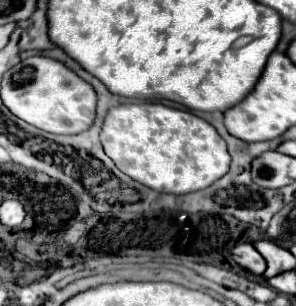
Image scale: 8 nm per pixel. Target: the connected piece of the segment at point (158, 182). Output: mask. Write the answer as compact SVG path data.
M161 102L119 104L105 116L101 144L115 166L157 192L187 194L211 186L229 170L225 140L203 118Z

